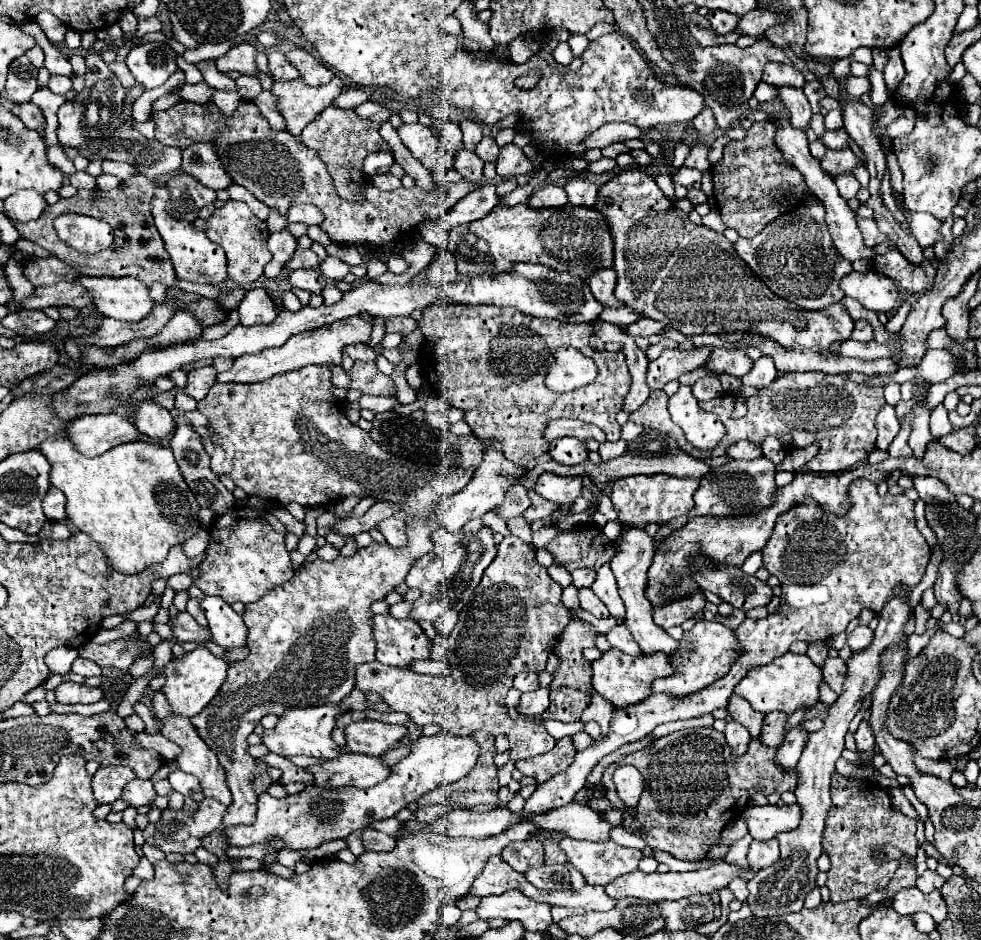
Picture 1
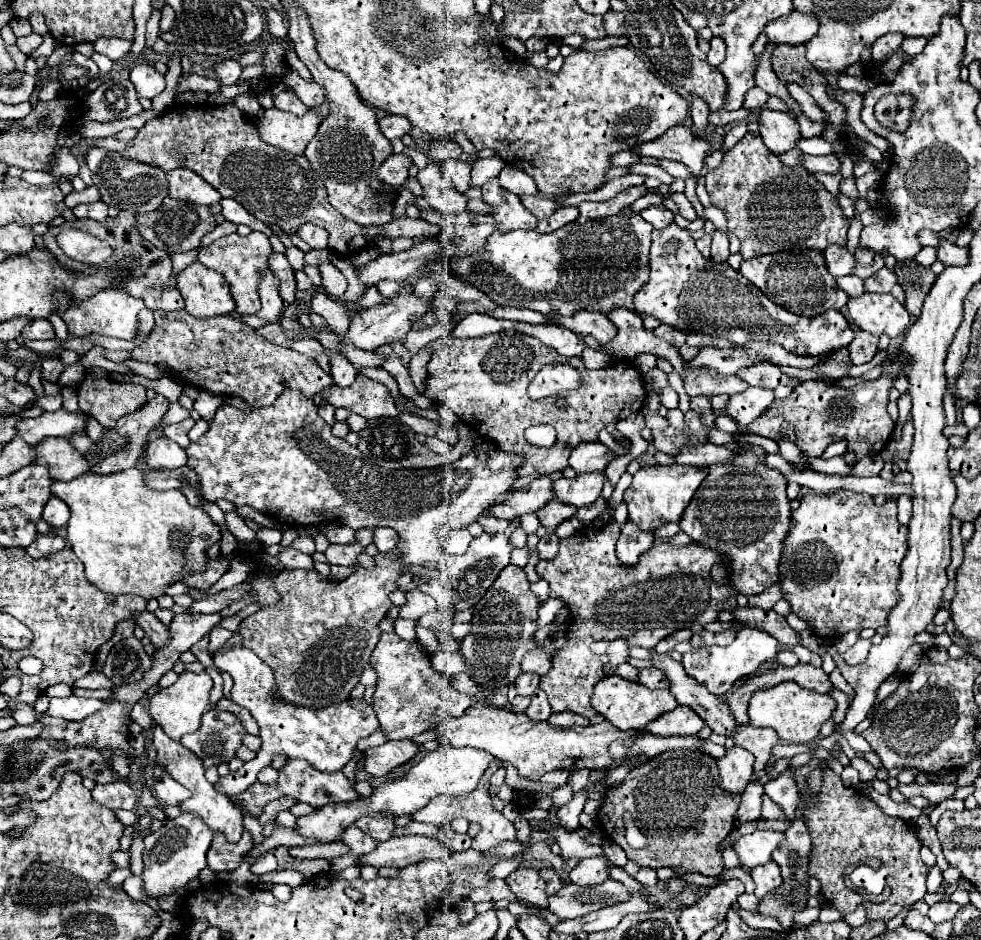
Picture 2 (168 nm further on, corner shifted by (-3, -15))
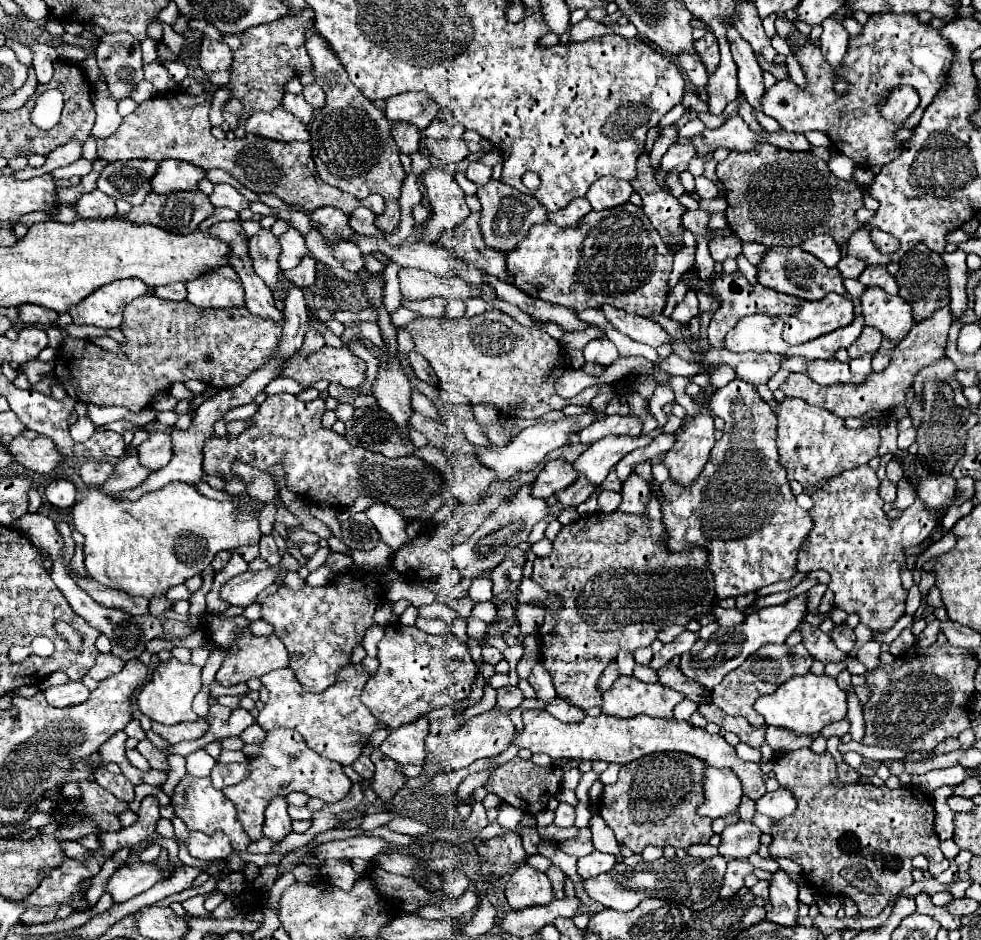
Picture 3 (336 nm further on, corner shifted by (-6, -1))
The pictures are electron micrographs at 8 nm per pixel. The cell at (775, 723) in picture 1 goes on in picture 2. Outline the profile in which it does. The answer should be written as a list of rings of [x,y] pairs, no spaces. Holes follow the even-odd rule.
[[[742,725],[738,727],[736,735],[734,735],[734,743],[752,751],[752,755],[756,757],[754,761],[754,771],[762,771],[772,755],[774,745],[780,741],[780,737],[776,737],[776,731],[768,729],[768,727],[752,727],[752,725]]]

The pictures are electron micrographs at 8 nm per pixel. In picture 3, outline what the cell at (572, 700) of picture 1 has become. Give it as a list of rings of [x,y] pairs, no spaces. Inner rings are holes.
[[[559,697],[553,699],[553,701],[545,707],[545,711],[551,713],[553,717],[557,717],[557,719],[563,721],[563,723],[579,723],[579,721],[585,719],[585,711],[583,711],[583,709],[571,705],[571,703],[567,703],[565,699],[559,699]]]

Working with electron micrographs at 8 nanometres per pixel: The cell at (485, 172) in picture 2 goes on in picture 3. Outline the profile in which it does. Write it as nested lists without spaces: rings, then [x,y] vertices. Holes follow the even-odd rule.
[[[471,161],[467,171],[465,171],[465,175],[467,175],[469,181],[473,181],[477,185],[485,185],[491,179],[491,167],[481,165],[479,161]]]

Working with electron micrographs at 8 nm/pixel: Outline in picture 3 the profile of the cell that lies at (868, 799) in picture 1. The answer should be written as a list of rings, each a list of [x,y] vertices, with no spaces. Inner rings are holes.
[[[809,747],[789,751],[781,759],[773,763],[773,773],[777,783],[783,789],[789,789],[793,797],[797,799],[797,809],[791,817],[785,817],[783,821],[773,821],[771,835],[773,843],[769,845],[769,855],[771,859],[779,857],[789,857],[797,865],[801,865],[805,879],[817,887],[819,895],[825,897],[851,897],[857,907],[861,917],[875,917],[879,915],[885,905],[889,903],[891,897],[897,897],[905,887],[913,883],[911,877],[911,859],[919,853],[923,853],[929,861],[943,861],[943,853],[939,849],[939,837],[935,833],[935,807],[929,803],[929,797],[915,789],[915,787],[901,787],[901,789],[887,789],[887,787],[867,787],[867,785],[847,785],[847,787],[833,787],[833,777],[835,777],[835,759],[831,753],[817,755]],[[857,873],[869,873],[869,881],[873,879],[873,885],[877,887],[865,887],[869,885],[867,877],[861,883],[857,881]]]

